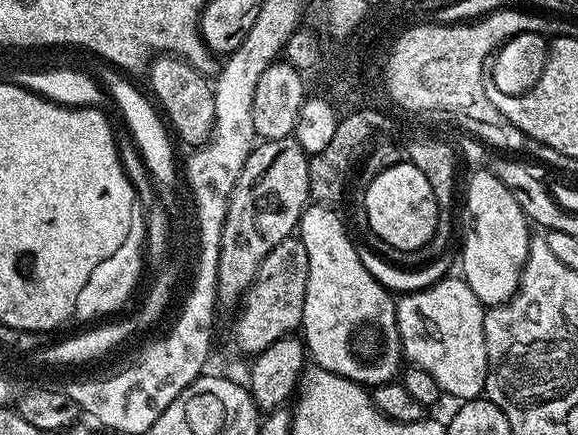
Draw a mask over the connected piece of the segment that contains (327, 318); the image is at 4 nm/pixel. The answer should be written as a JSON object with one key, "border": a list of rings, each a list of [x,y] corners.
{"border":[[[313,202],[301,216],[299,238],[307,250],[307,294],[303,302],[300,331],[305,332],[303,343],[316,367],[339,374],[362,386],[388,384],[398,379],[403,368],[401,339],[397,329],[397,305],[388,288],[368,272],[360,261],[357,244],[345,231],[337,213]]]}

